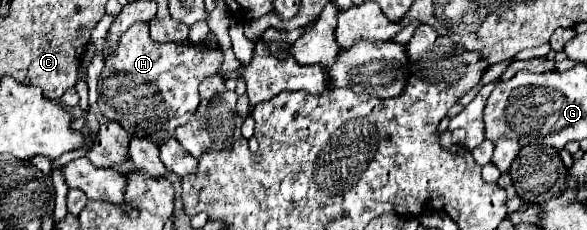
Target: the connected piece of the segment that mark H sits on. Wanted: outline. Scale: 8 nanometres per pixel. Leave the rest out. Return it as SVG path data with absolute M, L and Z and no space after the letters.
M134 23L122 35L118 55L108 61L98 79L98 107L130 135L160 145L174 137L174 131L186 125L196 113L196 87L204 77L216 73L220 63L220 49L212 49L204 43L154 43L148 33L148 23Z

